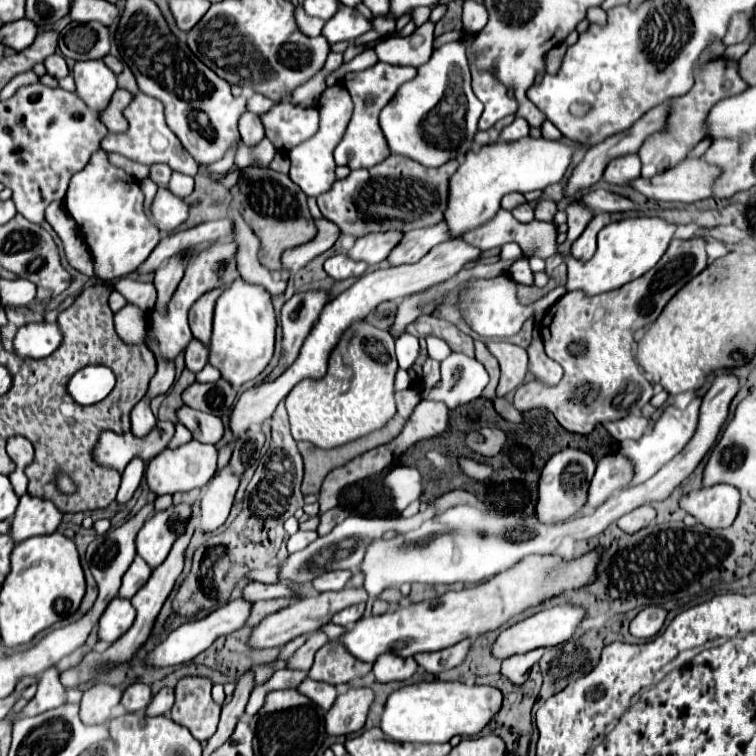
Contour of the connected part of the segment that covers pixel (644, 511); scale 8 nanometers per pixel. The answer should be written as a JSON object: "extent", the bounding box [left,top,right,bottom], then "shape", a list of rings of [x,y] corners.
{"extent":[617,506,655,532],"shape":[[[639,506],[627,514],[623,514],[619,520],[617,520],[617,526],[623,530],[623,532],[637,532],[641,528],[645,528],[651,520],[655,518],[655,510],[651,506]]]}

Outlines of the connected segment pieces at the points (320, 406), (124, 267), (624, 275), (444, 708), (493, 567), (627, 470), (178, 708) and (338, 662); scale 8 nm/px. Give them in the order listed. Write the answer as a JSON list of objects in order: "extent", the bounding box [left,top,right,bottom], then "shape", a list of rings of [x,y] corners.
[{"extent":[287,322,399,448],"shape":[[[363,322],[351,324],[329,354],[323,380],[301,380],[287,394],[293,438],[311,442],[317,448],[337,448],[383,428],[395,414],[393,380],[399,366],[393,348],[395,340],[389,332]]]},{"extent":[65,150,161,280],"shape":[[[103,150],[95,152],[89,164],[73,174],[65,196],[65,206],[75,218],[91,252],[95,274],[103,280],[113,280],[137,270],[161,240],[159,228],[143,210],[143,192],[139,182],[121,168],[109,164]]]},{"extent":[567,218,675,296],"shape":[[[625,218],[619,222],[607,224],[597,236],[597,252],[591,260],[579,262],[575,258],[567,258],[567,290],[581,290],[587,296],[597,296],[603,292],[617,290],[627,282],[643,276],[651,270],[661,256],[665,254],[675,232],[675,224],[669,224],[661,218]]]},{"extent":[381,682,503,742],"shape":[[[419,682],[403,686],[387,700],[381,730],[395,742],[449,742],[455,734],[475,736],[501,710],[503,694],[493,686],[467,686],[463,682]]]},{"extent":[359,506,563,598],"shape":[[[453,506],[441,516],[423,522],[417,530],[393,536],[391,540],[375,540],[367,548],[359,570],[365,574],[363,588],[371,598],[377,598],[385,588],[401,586],[403,582],[479,584],[505,572],[523,556],[553,554],[563,536],[563,526],[545,526],[535,518],[523,520],[513,514],[481,512],[473,506]]]},{"extent":[587,452,633,510],"shape":[[[621,452],[617,454],[607,454],[597,462],[595,476],[589,486],[589,498],[587,498],[587,510],[593,510],[601,506],[609,496],[625,488],[633,480],[633,462],[623,456]]]},{"extent":[169,676,221,742],"shape":[[[185,676],[175,686],[175,704],[169,718],[181,726],[187,726],[191,734],[205,742],[213,736],[219,722],[221,706],[211,698],[211,678]]]},{"extent":[309,640,371,684],"shape":[[[341,640],[327,642],[315,656],[315,664],[309,670],[309,678],[327,682],[327,684],[347,684],[355,678],[363,678],[371,672],[369,662],[357,660],[349,650],[341,644]]]}]

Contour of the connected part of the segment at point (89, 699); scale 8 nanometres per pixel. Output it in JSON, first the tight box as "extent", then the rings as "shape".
{"extent":[79,684,121,724],"shape":[[[93,684],[83,692],[79,702],[79,716],[85,724],[103,724],[111,718],[111,710],[121,700],[121,688],[109,684]]]}

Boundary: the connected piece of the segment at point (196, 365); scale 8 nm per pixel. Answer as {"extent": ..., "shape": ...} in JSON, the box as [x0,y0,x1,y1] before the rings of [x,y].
{"extent":[185,338,207,372],"shape":[[[191,338],[191,342],[185,348],[185,366],[191,372],[199,372],[205,364],[207,364],[207,346],[201,340]]]}

